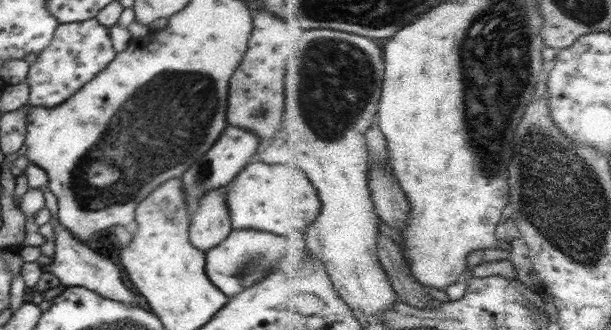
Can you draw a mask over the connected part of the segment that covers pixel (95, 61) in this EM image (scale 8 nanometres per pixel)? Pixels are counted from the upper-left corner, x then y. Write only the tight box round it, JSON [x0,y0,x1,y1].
[25,18,116,109]

